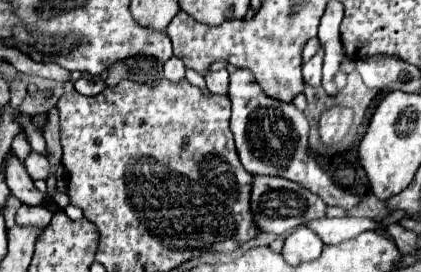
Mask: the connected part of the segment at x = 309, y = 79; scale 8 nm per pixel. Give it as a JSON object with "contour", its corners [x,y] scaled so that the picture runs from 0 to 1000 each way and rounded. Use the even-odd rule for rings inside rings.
{"contour":[[[767,176],[720,235],[720,287],[734,316],[762,316],[762,235],[767,235]]]}

